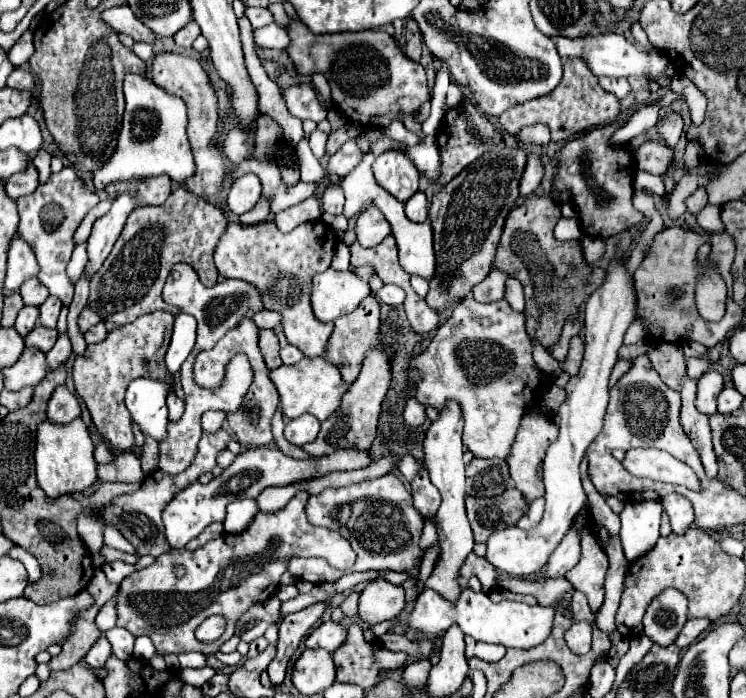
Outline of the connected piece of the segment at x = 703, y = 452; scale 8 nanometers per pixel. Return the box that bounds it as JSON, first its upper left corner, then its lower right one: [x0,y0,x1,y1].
[680,378,718,476]

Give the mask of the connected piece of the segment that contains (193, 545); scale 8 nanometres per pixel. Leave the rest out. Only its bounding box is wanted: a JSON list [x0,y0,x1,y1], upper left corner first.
[186,522,224,550]

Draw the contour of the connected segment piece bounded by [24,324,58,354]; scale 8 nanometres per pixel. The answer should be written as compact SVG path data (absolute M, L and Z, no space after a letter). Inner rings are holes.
M36 324L36 328L24 338L24 342L26 342L26 346L34 346L34 348L38 348L38 350L42 350L46 354L54 346L56 338L58 338L56 330L44 328L42 324Z

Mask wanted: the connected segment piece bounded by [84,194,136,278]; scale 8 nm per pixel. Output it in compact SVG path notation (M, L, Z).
M124 194L120 198L116 198L112 202L112 208L94 222L92 226L92 234L86 242L86 250L88 250L88 262L86 262L86 276L92 278L100 266L104 264L104 260L108 258L114 242L118 240L124 224L126 224L126 218L130 216L130 212L134 210L134 200L132 196Z

